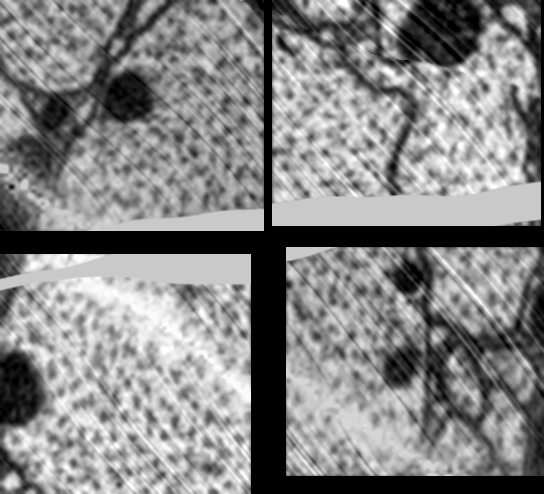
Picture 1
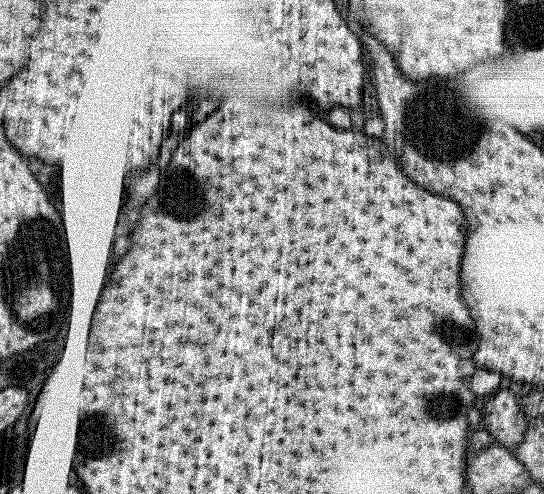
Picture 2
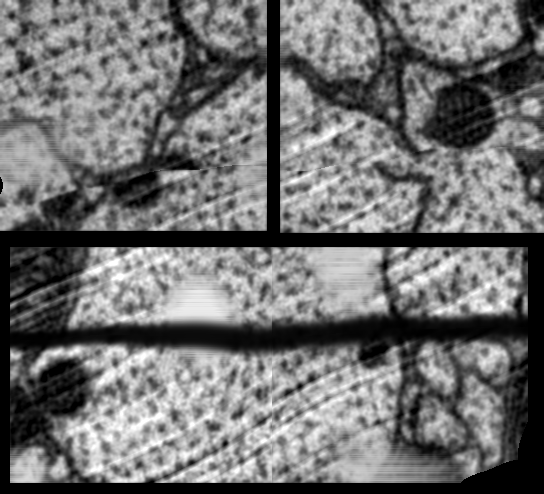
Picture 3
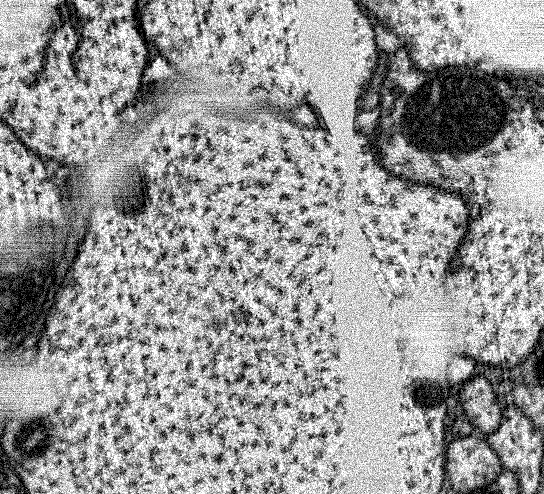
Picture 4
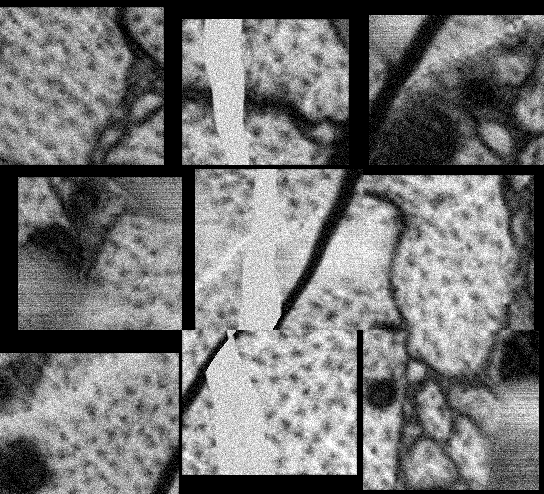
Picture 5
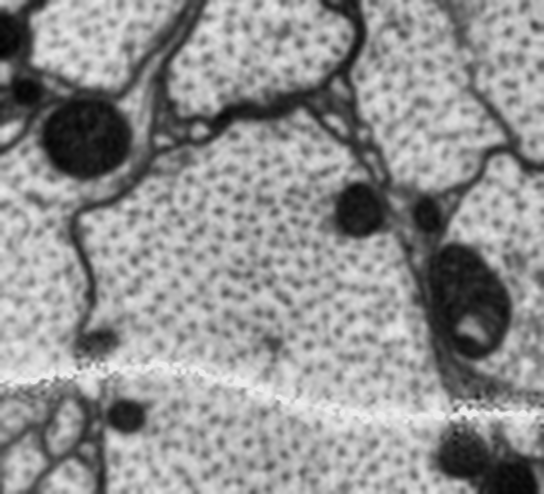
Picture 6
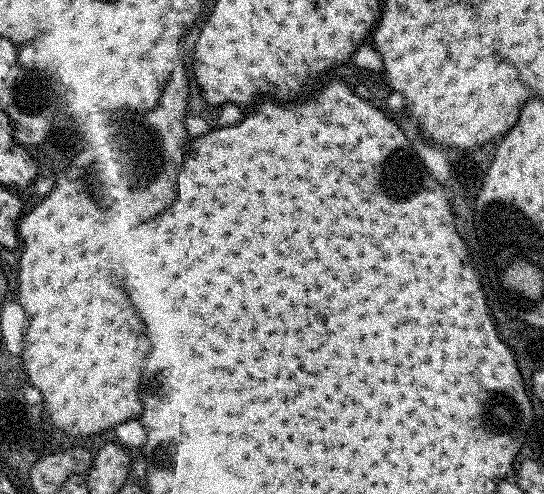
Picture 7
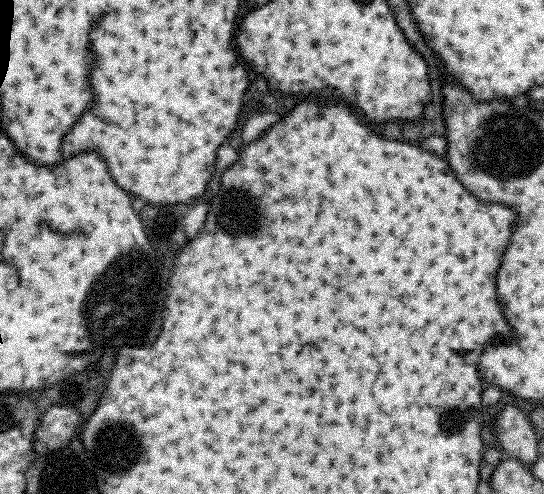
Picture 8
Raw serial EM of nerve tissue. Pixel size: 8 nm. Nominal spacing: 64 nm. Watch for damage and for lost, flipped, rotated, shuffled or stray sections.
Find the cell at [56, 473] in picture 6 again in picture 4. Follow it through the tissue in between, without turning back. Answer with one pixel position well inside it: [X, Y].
[469, 464]

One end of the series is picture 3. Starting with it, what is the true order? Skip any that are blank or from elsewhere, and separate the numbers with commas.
3, 8, 1, 5, 6, 2, 7, 4

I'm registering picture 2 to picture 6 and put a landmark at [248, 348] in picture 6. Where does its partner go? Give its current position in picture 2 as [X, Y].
[294, 334]

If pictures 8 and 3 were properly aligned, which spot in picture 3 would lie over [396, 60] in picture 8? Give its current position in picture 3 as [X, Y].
[346, 18]

